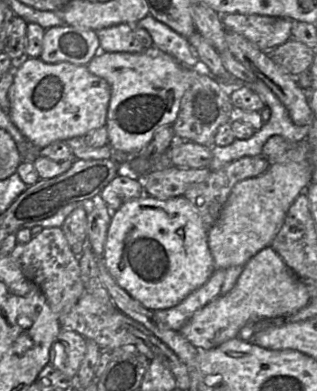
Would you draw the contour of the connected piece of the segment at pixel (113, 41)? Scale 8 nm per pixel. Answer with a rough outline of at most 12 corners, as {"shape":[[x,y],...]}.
{"shape":[[119,24],[95,32],[104,52],[146,50],[134,24]]}

